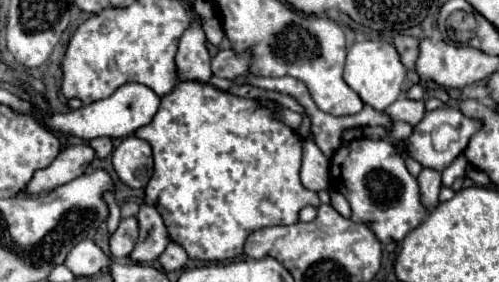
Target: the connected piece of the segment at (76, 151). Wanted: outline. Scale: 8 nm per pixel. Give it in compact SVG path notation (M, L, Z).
M69 145L57 155L57 159L49 167L35 171L25 191L29 195L43 195L47 191L53 191L55 187L61 187L63 183L69 183L71 179L83 175L93 159L95 153L89 145Z

